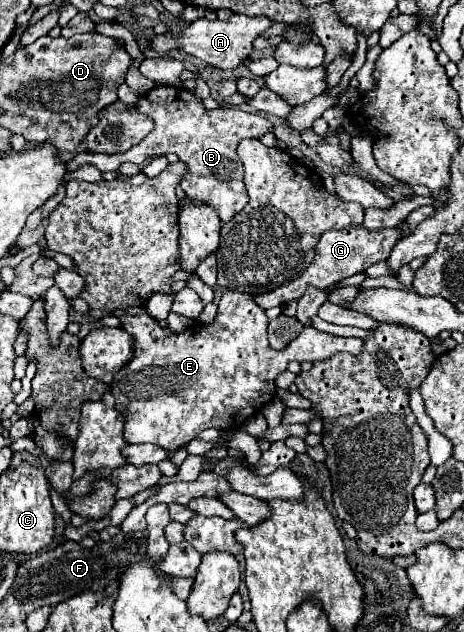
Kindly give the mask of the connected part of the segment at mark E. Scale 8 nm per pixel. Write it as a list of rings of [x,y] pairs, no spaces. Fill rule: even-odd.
[[[231,290],[225,292],[219,300],[219,310],[213,324],[193,324],[179,334],[159,326],[159,322],[149,314],[131,316],[123,310],[115,310],[115,316],[121,318],[123,330],[127,330],[133,336],[133,360],[125,368],[121,368],[121,372],[117,372],[117,376],[111,382],[111,392],[117,400],[117,410],[125,414],[123,436],[129,444],[151,442],[169,452],[197,438],[207,428],[239,430],[245,424],[245,420],[261,412],[261,408],[275,398],[275,378],[287,370],[287,364],[291,360],[319,362],[339,352],[359,356],[359,352],[365,346],[363,338],[337,338],[309,326],[283,350],[273,350],[267,342],[265,310],[259,308],[249,294]]]

